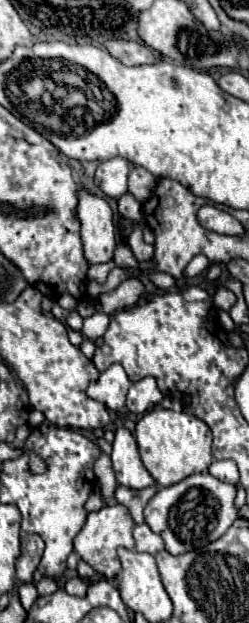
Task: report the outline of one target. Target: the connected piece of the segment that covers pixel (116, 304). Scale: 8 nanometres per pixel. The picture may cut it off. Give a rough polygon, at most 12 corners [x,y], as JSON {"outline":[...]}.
{"outline":[[128,278],[96,300],[100,312],[134,306],[144,294],[142,282]]}

